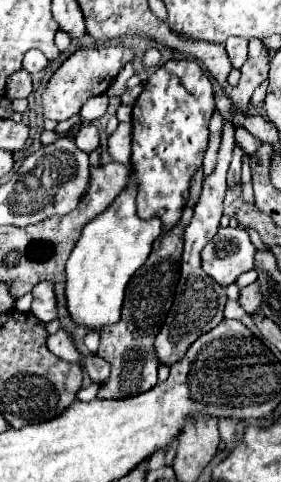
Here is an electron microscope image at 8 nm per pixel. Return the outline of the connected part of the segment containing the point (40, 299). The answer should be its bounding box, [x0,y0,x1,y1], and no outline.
[30,282,56,322]

